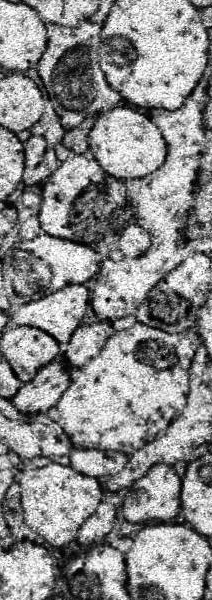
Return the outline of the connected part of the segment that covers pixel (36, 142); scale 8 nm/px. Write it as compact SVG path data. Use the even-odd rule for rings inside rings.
M31 136L27 140L27 144L25 144L25 164L27 164L27 170L33 170L39 164L45 148L47 148L47 142L45 142L43 136Z

